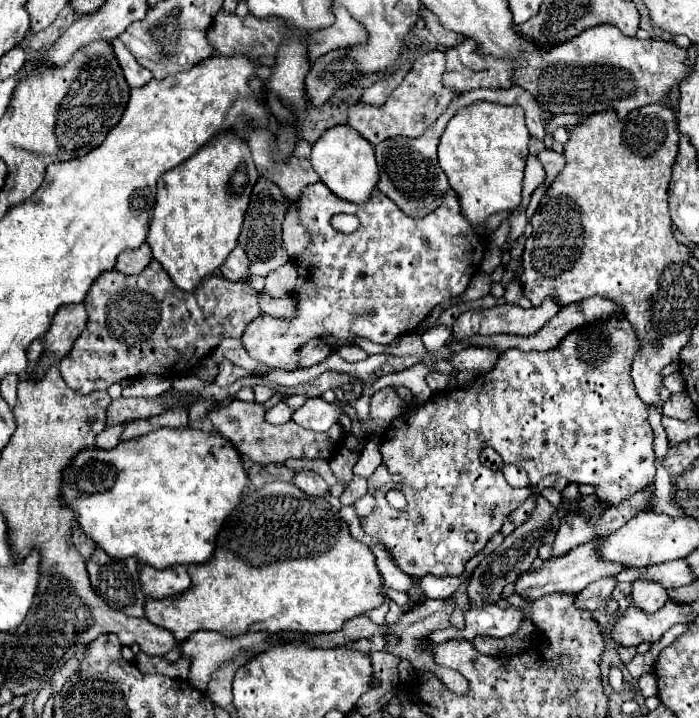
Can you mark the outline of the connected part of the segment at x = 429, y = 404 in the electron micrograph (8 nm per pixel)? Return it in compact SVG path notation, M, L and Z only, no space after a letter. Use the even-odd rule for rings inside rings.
M612 318L574 330L554 350L522 352L512 348L500 354L496 366L484 376L478 376L468 390L454 388L450 392L436 392L422 406L408 408L392 420L380 444L386 470L404 476L400 492L406 496L406 508L392 508L384 498L382 486L374 492L374 512L360 518L362 530L382 542L392 554L394 564L414 578L424 574L460 576L466 562L500 532L510 512L530 496L530 488L512 488L504 480L502 470L486 468L480 462L480 452L486 446L494 448L504 464L522 466L532 484L548 474L560 474L570 482L596 486L596 496L614 506L646 488L654 482L656 456L652 450L654 432L648 422L648 406L636 396L630 376L630 364L638 348L640 342L632 324L626 318ZM468 532L478 536L474 544L466 540Z

